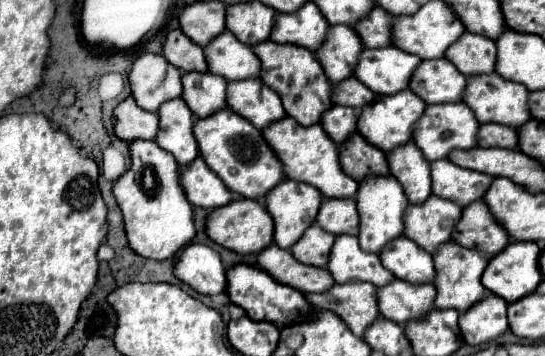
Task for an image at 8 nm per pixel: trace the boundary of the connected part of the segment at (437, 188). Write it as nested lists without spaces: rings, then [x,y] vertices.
[[[450,160],[432,162],[432,194],[452,200],[458,206],[466,206],[480,200],[494,178],[476,170],[466,170]]]

